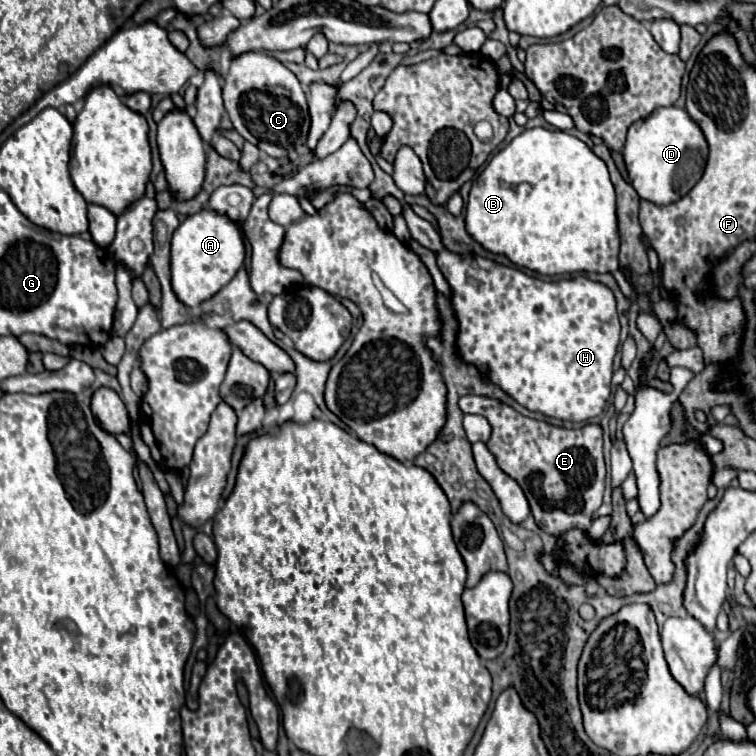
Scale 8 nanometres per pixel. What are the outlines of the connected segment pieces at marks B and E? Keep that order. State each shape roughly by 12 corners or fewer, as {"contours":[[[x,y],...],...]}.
{"contours":[[[531,128],[473,182],[469,236],[543,276],[619,270],[616,193]],[[487,396],[497,466],[537,526],[591,528],[605,490],[603,430],[565,430]]]}

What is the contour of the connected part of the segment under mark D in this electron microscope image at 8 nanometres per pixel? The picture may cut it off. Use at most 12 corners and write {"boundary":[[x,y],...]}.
{"boundary":[[685,110],[629,128],[637,194],[663,206],[699,182],[707,140]]}

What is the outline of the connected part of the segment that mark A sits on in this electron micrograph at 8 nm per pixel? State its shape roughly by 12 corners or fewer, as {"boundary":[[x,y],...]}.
{"boundary":[[187,216],[171,240],[171,288],[193,308],[243,266],[227,216]]}

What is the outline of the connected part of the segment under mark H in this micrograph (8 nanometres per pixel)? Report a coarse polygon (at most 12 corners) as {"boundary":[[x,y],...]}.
{"boundary":[[403,204],[455,292],[465,362],[527,410],[611,396],[615,296],[457,256]]}

